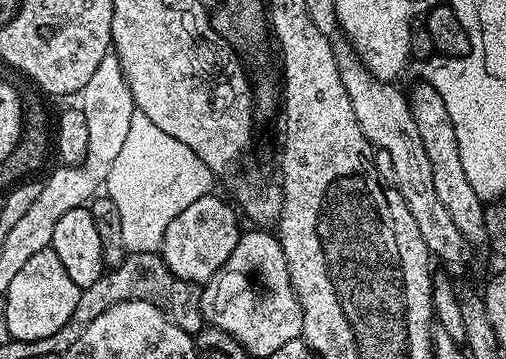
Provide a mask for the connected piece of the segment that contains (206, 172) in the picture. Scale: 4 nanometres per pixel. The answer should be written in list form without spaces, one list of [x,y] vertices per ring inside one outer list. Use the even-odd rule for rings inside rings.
[[[134,111],[131,115],[131,127],[127,130],[127,140],[111,163],[111,171],[104,188],[107,195],[115,201],[120,214],[120,226],[123,227],[123,244],[128,254],[157,253],[163,243],[163,235],[175,219],[195,199],[211,193],[215,175],[179,139],[171,139],[167,131],[155,127],[147,115]]]

